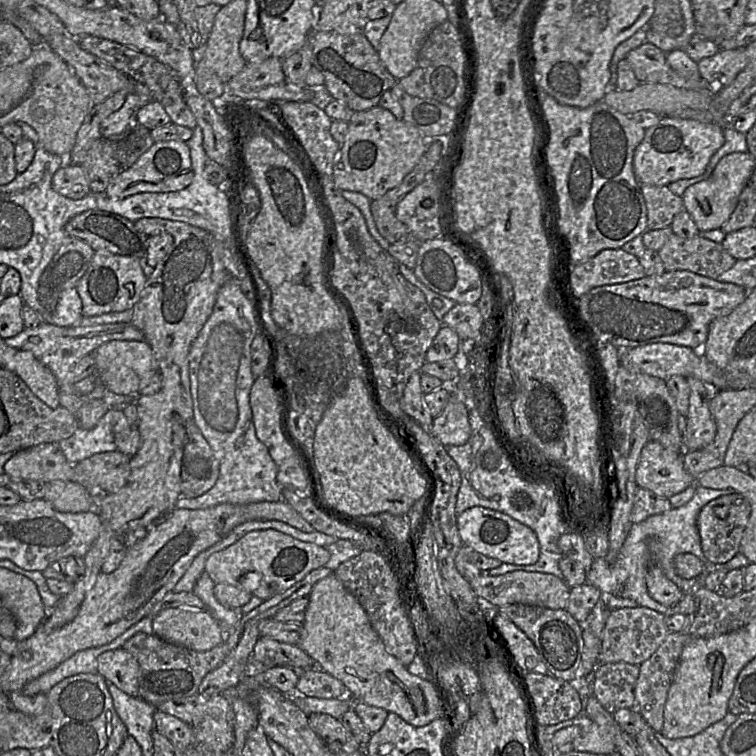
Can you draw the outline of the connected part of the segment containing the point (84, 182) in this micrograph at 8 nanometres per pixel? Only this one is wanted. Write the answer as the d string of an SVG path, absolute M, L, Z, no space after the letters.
M68 162L53 175L52 188L73 200L80 200L91 192L85 169L80 164Z

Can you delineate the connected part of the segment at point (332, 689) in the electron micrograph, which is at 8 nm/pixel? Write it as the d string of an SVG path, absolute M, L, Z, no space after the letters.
M320 668L297 670L299 679L296 685L298 694L319 699L351 697L346 686Z

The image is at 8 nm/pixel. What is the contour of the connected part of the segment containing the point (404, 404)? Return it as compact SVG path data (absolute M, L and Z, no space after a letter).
M420 372L414 373L405 386L400 399L400 407L408 416L413 418L424 431L431 433L434 418L429 413L423 397L424 393L420 384Z

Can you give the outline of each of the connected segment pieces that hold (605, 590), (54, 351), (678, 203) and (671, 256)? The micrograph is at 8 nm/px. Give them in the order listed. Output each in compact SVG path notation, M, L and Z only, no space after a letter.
M696 485L693 497L685 505L677 508L672 508L671 510L662 514L649 516L642 522L632 524L616 561L613 564L610 564L606 560L606 558L594 558L591 568L587 571L586 583L599 588L603 595L616 595L623 598L629 598L634 600L639 606L647 607L664 614L668 610L668 607L654 600L648 593L646 586L646 576L648 568L650 566L658 566L662 570L664 575L672 582L674 582L684 592L684 595L686 593L693 593L692 591L696 583L696 578L684 579L680 577L676 573L674 559L678 554L681 553L694 554L704 563L706 570L706 563L710 561L705 557L702 551L701 539L697 527L698 514L702 507L711 500L735 492L737 491L731 488L716 490Z
M41 323L35 328L24 328L18 335L4 339L5 343L15 349L30 351L54 374L58 388L60 405L74 415L86 403L92 400L103 400L111 408L117 405L135 403L135 395L116 394L102 384L97 383L93 391L87 395L78 395L74 391L73 368L76 363L88 354L93 354L101 345L112 340L145 341L141 330L132 323L110 323L93 326L62 327L49 323Z
M640 184L640 188L647 208L647 229L671 227L675 215L684 209L682 197L667 186Z
M672 233L658 253L668 271L686 270L712 279L717 279L737 261L721 243L701 234L684 239Z

